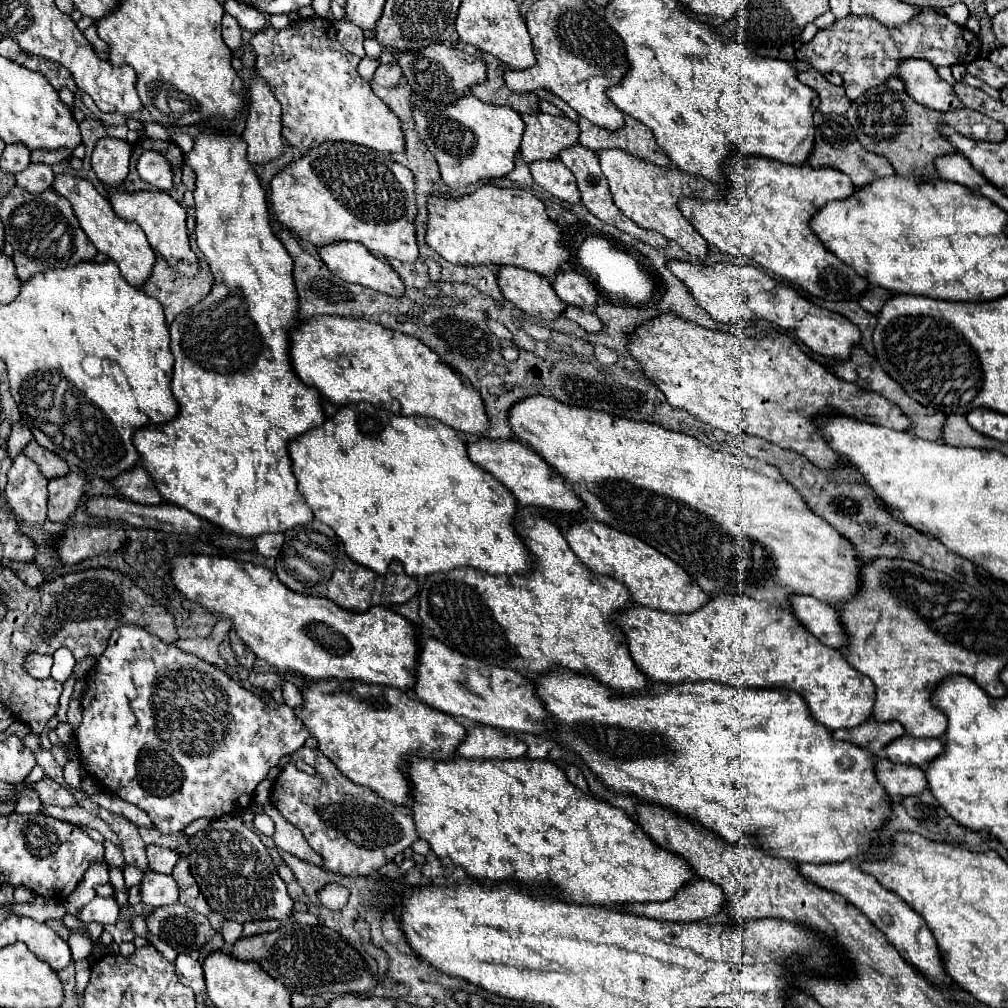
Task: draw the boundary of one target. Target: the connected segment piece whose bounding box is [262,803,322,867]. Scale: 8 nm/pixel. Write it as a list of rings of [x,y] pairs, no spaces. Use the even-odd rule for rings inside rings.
[[[270,803],[262,805],[262,811],[264,811],[268,817],[272,817],[272,821],[276,823],[276,831],[274,831],[272,839],[274,839],[274,843],[276,843],[278,849],[284,849],[284,851],[292,853],[294,857],[300,857],[300,859],[304,859],[304,861],[310,863],[310,865],[322,867],[322,857],[320,857],[316,851],[312,851],[312,847],[306,843],[306,839],[304,839],[302,833],[298,831],[298,827],[290,825],[290,823],[280,815],[280,811],[276,811],[276,807],[270,805]]]

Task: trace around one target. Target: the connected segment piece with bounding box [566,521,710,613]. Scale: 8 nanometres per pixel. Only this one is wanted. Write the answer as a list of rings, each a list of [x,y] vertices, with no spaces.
[[[582,521],[566,533],[566,541],[568,545],[572,545],[576,557],[584,561],[586,567],[590,567],[594,573],[608,575],[624,583],[632,593],[632,601],[638,605],[660,609],[666,613],[694,613],[710,599],[692,581],[692,577],[672,559],[660,555],[660,551],[648,547],[644,541],[634,539],[632,535],[626,535],[622,531],[616,531],[604,523]]]

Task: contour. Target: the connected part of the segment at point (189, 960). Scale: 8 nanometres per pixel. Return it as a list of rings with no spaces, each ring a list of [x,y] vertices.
[[[186,953],[178,955],[178,959],[176,959],[176,975],[178,975],[180,983],[188,985],[196,995],[206,993],[202,963],[198,959],[194,959],[192,955],[186,955]]]

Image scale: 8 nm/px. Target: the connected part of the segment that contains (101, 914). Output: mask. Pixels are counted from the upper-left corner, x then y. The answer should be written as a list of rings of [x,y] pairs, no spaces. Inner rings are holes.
[[[96,895],[86,907],[82,907],[78,919],[84,923],[96,921],[100,925],[112,925],[118,921],[118,911],[120,911],[120,907],[114,897]]]

